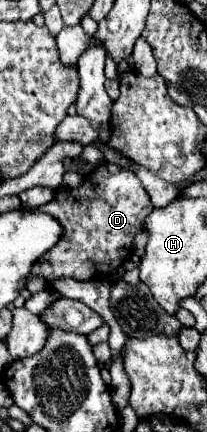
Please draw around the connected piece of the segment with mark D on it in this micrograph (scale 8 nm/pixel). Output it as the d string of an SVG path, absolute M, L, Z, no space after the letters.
M104 161L84 177L80 187L62 187L56 191L56 197L50 203L36 207L36 211L44 211L60 219L60 223L64 223L64 235L40 259L40 263L36 263L32 273L42 275L48 281L58 277L88 281L94 279L94 275L114 273L132 253L134 235L144 229L144 219L152 213L152 209L152 201L140 179L132 171Z

